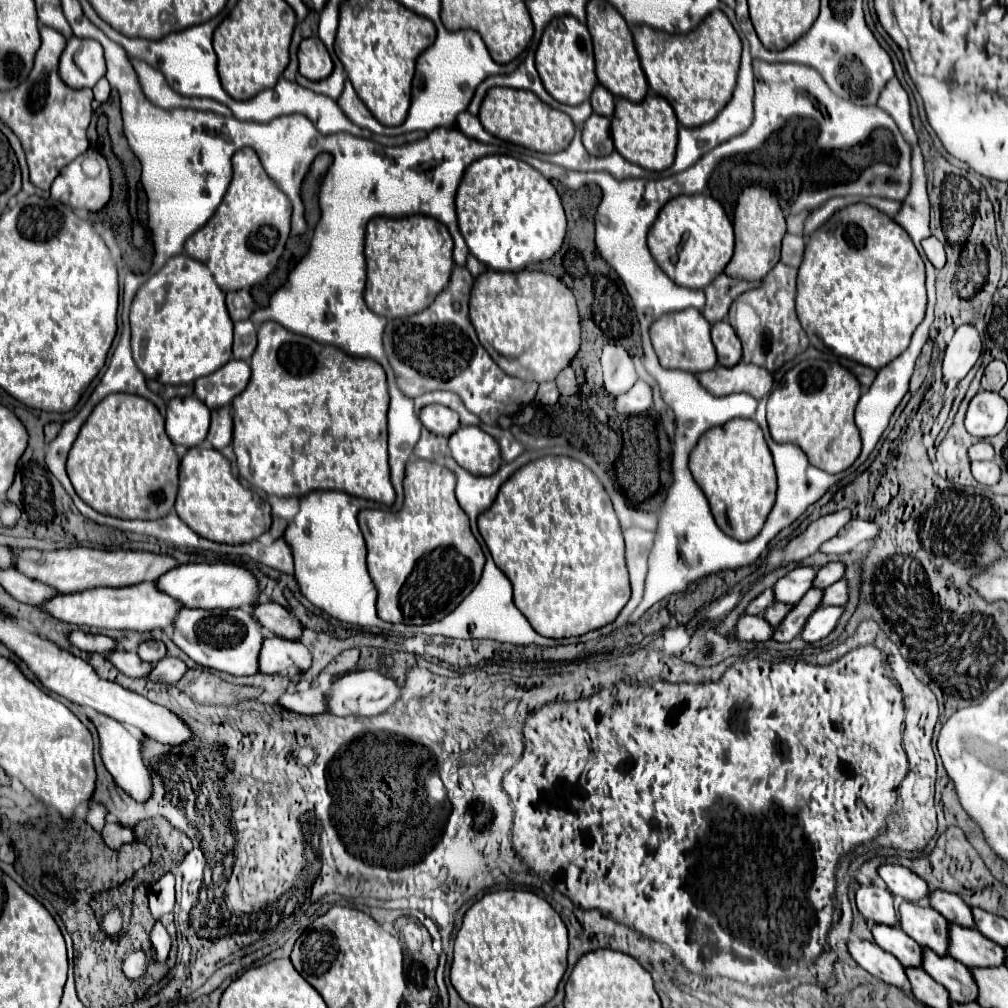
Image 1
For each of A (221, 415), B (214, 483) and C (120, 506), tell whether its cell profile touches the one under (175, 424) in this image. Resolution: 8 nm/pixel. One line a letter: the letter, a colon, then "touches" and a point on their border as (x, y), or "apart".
A: touches (208, 425)
B: touches (195, 445)
C: touches (165, 431)

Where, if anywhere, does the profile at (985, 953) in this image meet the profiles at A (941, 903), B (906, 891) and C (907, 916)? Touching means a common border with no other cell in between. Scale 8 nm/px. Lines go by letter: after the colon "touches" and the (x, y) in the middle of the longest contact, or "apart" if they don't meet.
A: touches (961, 925)
B: apart
C: touches (947, 938)

